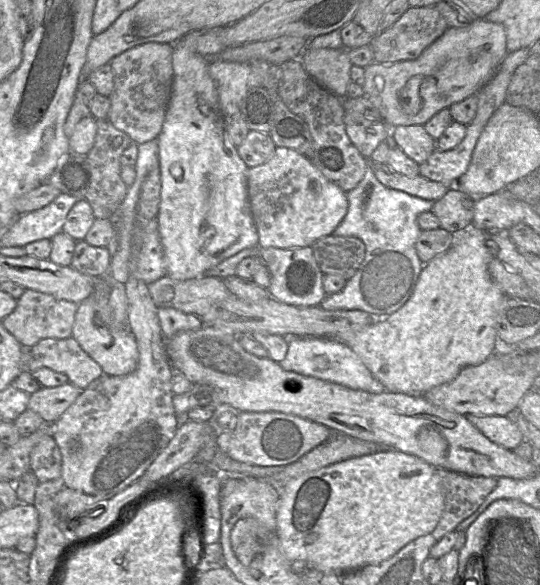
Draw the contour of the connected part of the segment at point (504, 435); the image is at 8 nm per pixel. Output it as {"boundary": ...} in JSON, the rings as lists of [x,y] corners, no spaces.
{"boundary":[[[466,415],[467,419],[490,441],[514,450],[523,441],[523,436],[509,416]]]}

